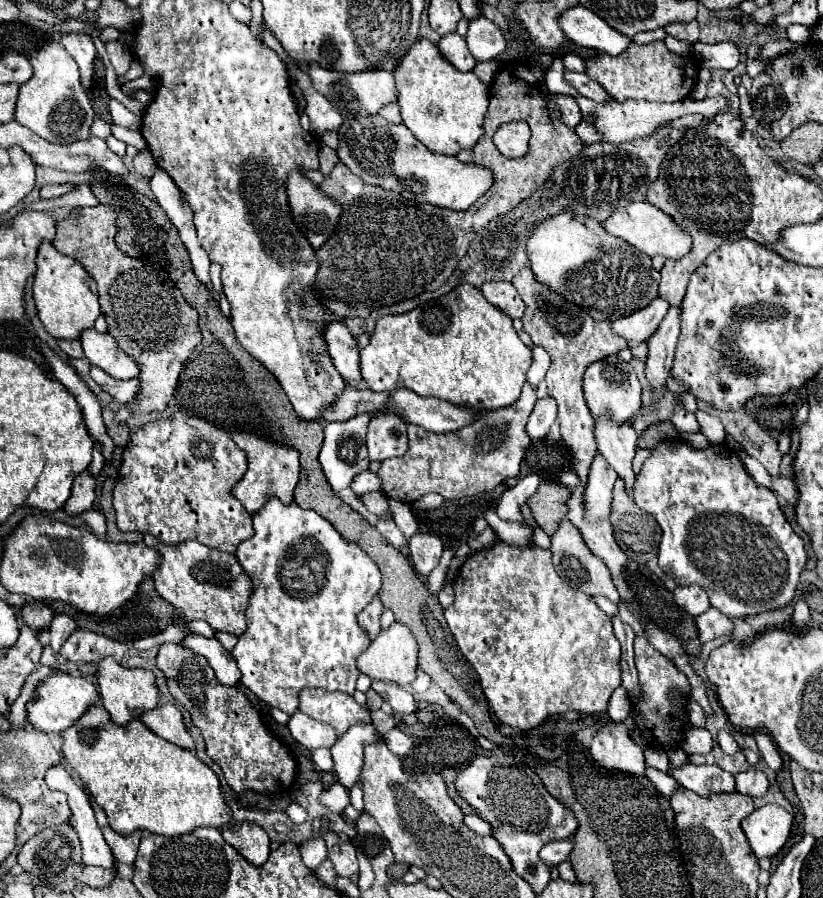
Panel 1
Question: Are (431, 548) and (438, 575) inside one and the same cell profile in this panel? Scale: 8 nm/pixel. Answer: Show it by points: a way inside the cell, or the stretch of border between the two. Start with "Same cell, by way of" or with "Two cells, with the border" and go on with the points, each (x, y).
Two cells, with the border (428, 577), (431, 574), (431, 572), (437, 566), (439, 566), (438, 564), (440, 562), (440, 558), (446, 546)

